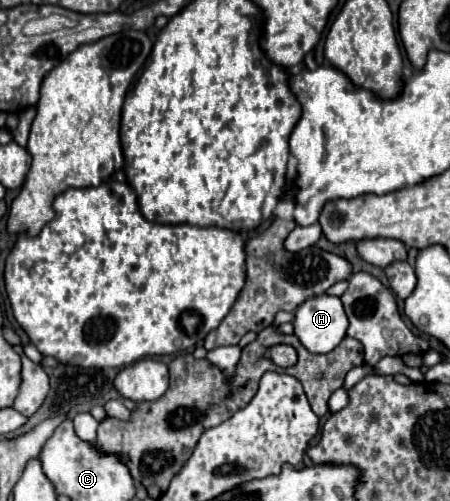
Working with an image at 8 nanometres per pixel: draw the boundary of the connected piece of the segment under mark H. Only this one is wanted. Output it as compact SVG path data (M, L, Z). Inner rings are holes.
M321 295L295 311L295 335L311 353L329 353L345 339L349 319L339 297Z

